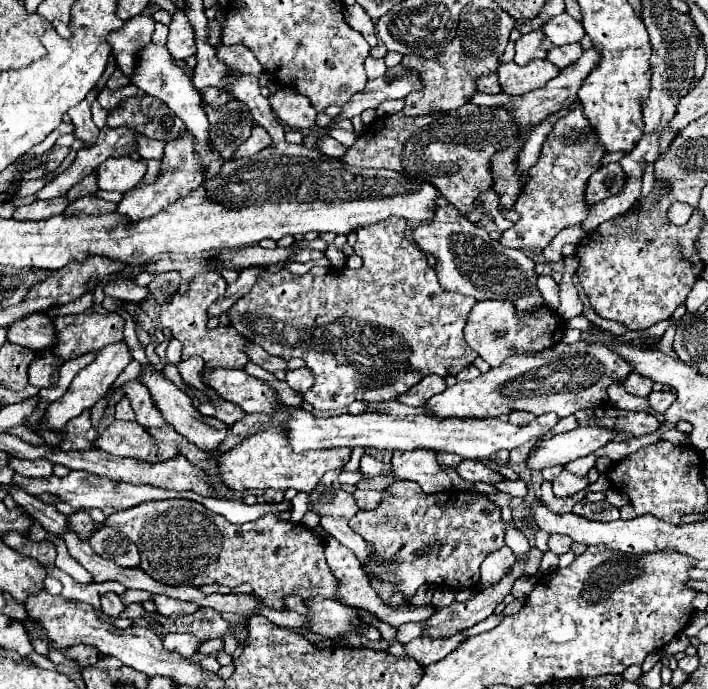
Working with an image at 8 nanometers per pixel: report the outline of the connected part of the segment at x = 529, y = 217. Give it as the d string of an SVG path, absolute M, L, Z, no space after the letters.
M571 110L565 118L561 118L543 142L539 162L529 170L529 180L523 186L515 210L519 210L519 222L513 228L505 230L499 242L505 248L519 248L519 250L539 250L551 244L551 240L567 226L575 226L587 216L587 204L583 198L585 182L589 176L599 168L599 160L605 154L593 146L593 134L589 134L589 122L585 122L583 110Z

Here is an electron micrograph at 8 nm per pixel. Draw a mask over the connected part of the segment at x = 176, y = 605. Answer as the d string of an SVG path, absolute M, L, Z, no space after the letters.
M153 596L153 602L157 606L157 612L169 618L177 618L177 616L185 616L185 614L193 614L197 612L201 606L197 606L195 602L185 602L185 600L175 600L169 596Z

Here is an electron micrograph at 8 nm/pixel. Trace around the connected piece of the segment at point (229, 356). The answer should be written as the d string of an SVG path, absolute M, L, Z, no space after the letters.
M203 272L199 276L195 276L189 284L189 290L185 294L171 294L171 304L163 304L161 306L161 316L159 322L171 330L171 334L183 344L181 350L181 360L187 360L191 356L201 356L205 360L205 368L207 370L217 370L217 368L235 368L235 370L243 370L245 364L249 362L245 348L249 344L249 340L241 334L237 334L237 330L227 324L227 326L217 326L217 328L207 328L207 308L217 302L223 294L225 294L227 282L225 278L215 272Z

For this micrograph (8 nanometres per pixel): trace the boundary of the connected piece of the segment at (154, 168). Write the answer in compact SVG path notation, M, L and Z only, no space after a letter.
M163 158L159 160L143 160L145 166L147 166L147 172L143 176L143 180L135 186L135 188L141 188L145 184L151 184L151 182L157 182L157 178L161 176L161 166L163 166Z

